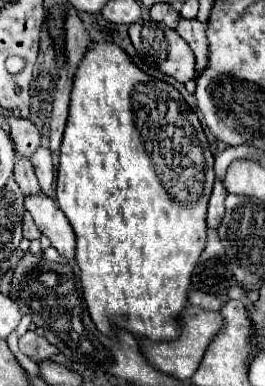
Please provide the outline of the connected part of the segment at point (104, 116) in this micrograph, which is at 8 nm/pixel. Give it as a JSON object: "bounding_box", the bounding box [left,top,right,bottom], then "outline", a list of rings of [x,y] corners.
{"bounding_box":[57,41,215,341],"outline":[[[109,41],[91,43],[85,57],[81,59],[81,63],[75,71],[75,77],[73,77],[69,119],[67,119],[67,127],[63,133],[61,161],[59,161],[59,173],[57,173],[57,203],[77,235],[75,261],[81,271],[81,285],[83,285],[83,293],[85,293],[85,303],[89,307],[89,315],[91,315],[91,319],[95,319],[97,327],[101,331],[105,331],[105,335],[111,333],[111,325],[123,327],[139,337],[147,337],[153,341],[175,339],[179,335],[177,315],[181,313],[181,309],[187,303],[191,271],[205,247],[205,237],[207,237],[205,213],[207,213],[207,203],[209,203],[213,183],[215,183],[213,153],[209,149],[207,137],[203,133],[203,127],[201,127],[195,111],[187,105],[187,101],[181,97],[181,93],[173,85],[153,79],[145,71],[141,71],[119,45],[109,43]]]}

